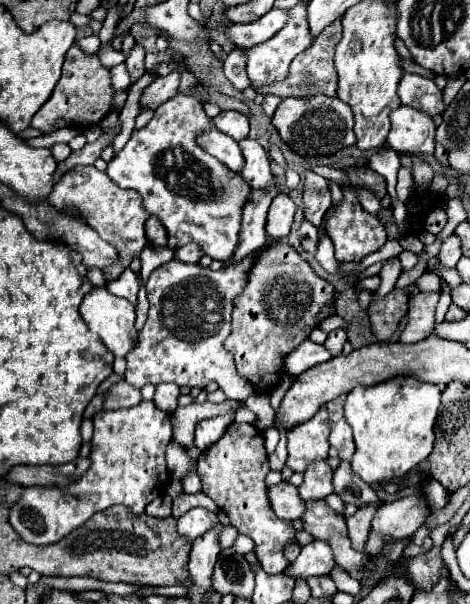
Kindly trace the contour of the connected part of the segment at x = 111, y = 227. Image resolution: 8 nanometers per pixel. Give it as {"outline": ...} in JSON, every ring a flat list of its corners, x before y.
{"outline":[[94,165,76,167,70,173,66,173,54,185,48,203,58,209,70,207,70,209,78,211,82,215,82,219,92,229,96,229,104,241,108,241,112,247,116,247,118,261,112,263,110,267,106,267,106,271,104,271,106,283,118,279,122,269,128,269,132,259,140,257,142,249,148,247,144,225,150,215,146,215,146,211,142,211,142,197,132,189,120,189,116,183,112,183,108,179,108,175,104,171,98,171]]}

